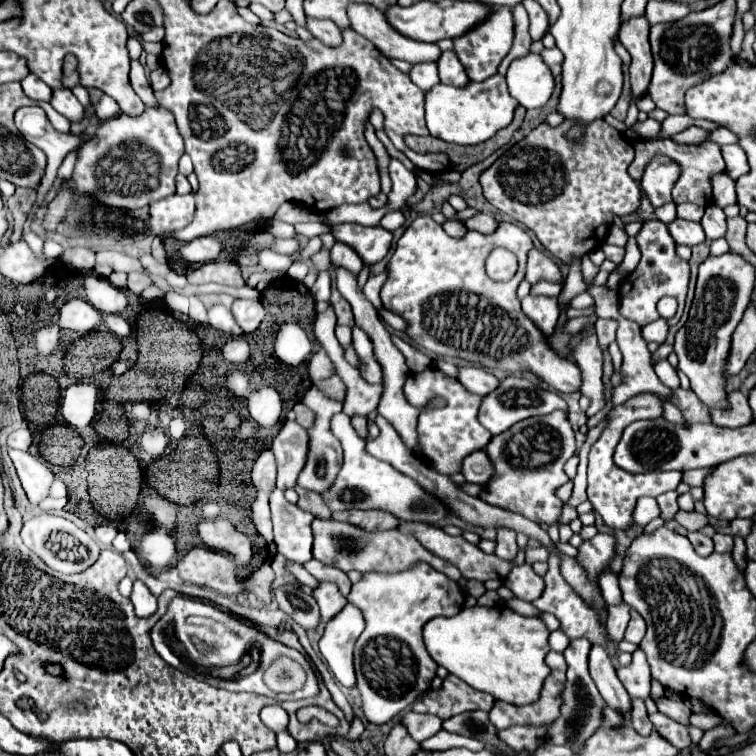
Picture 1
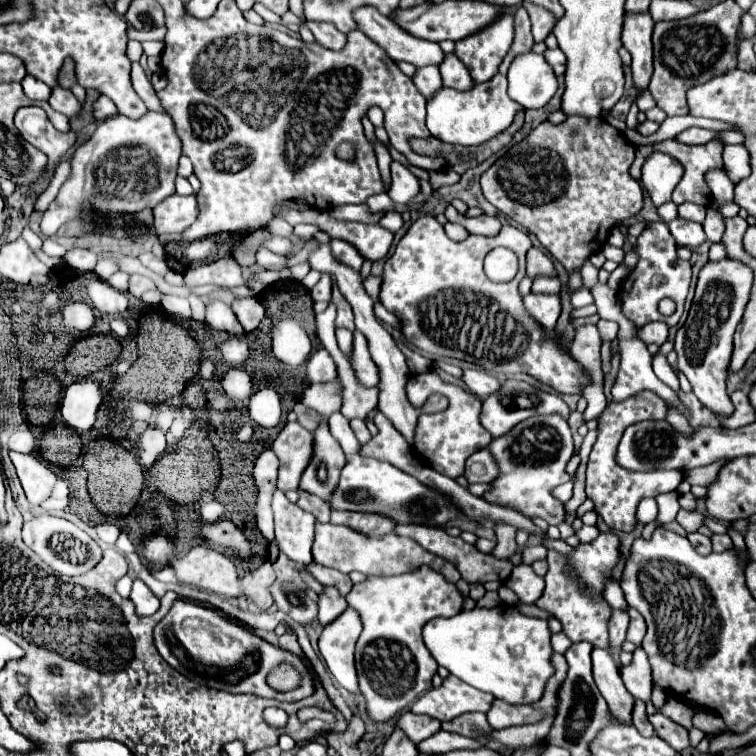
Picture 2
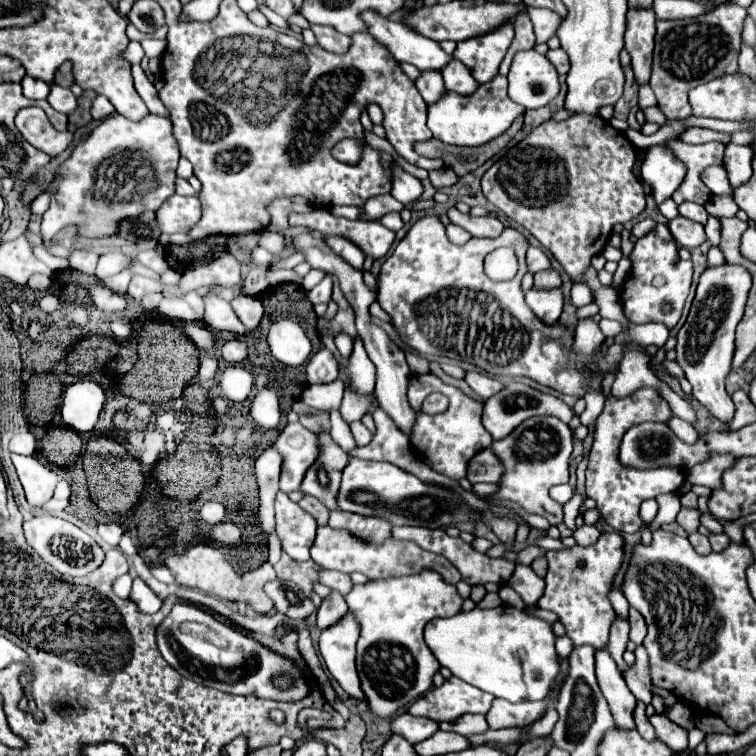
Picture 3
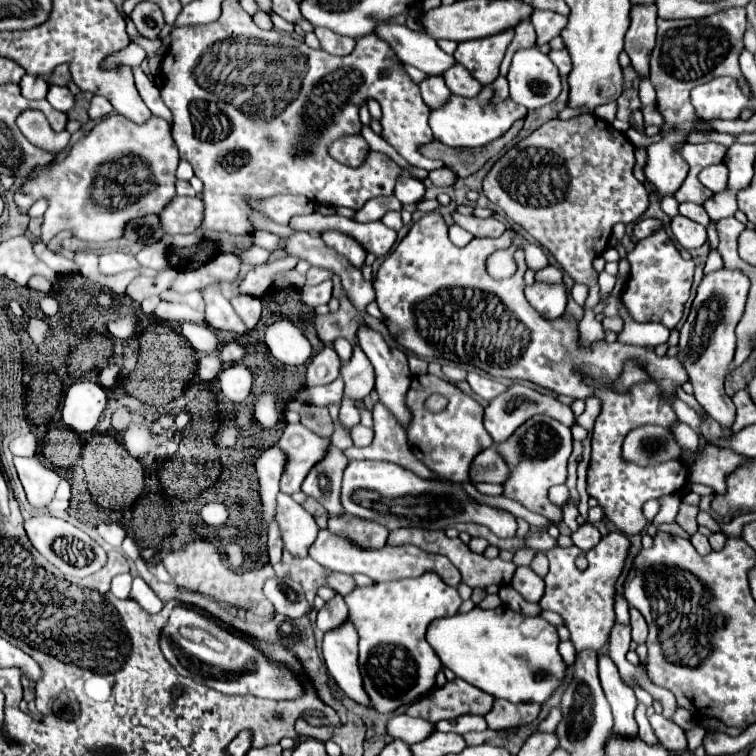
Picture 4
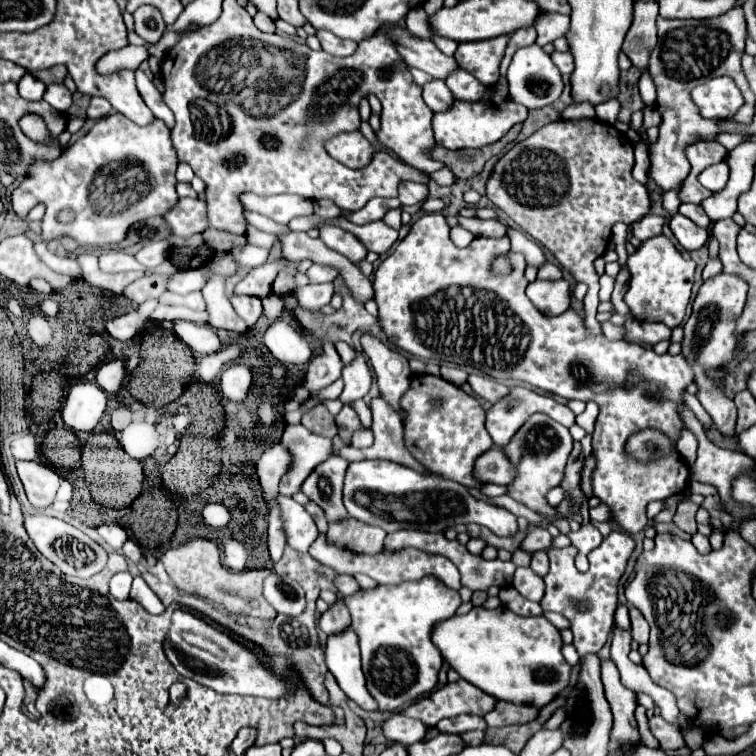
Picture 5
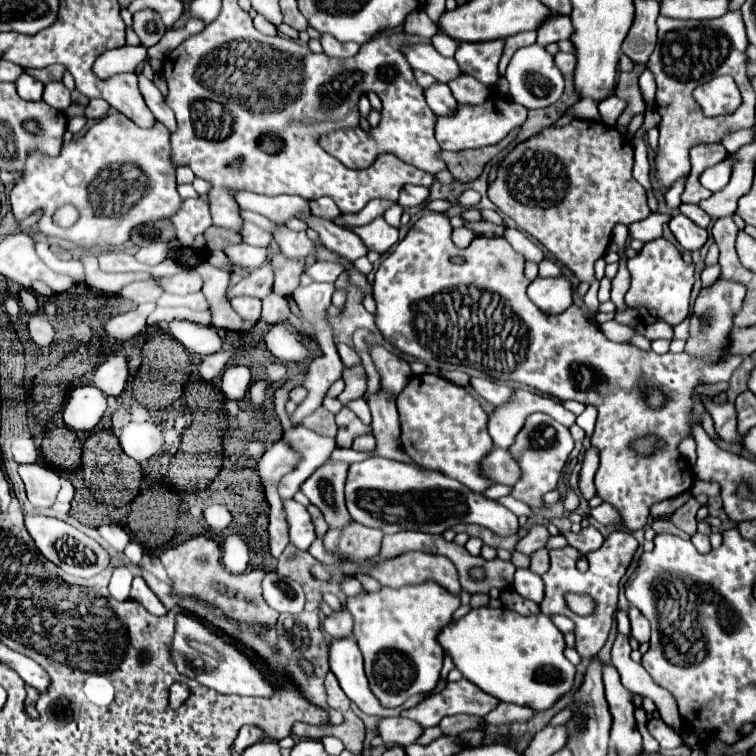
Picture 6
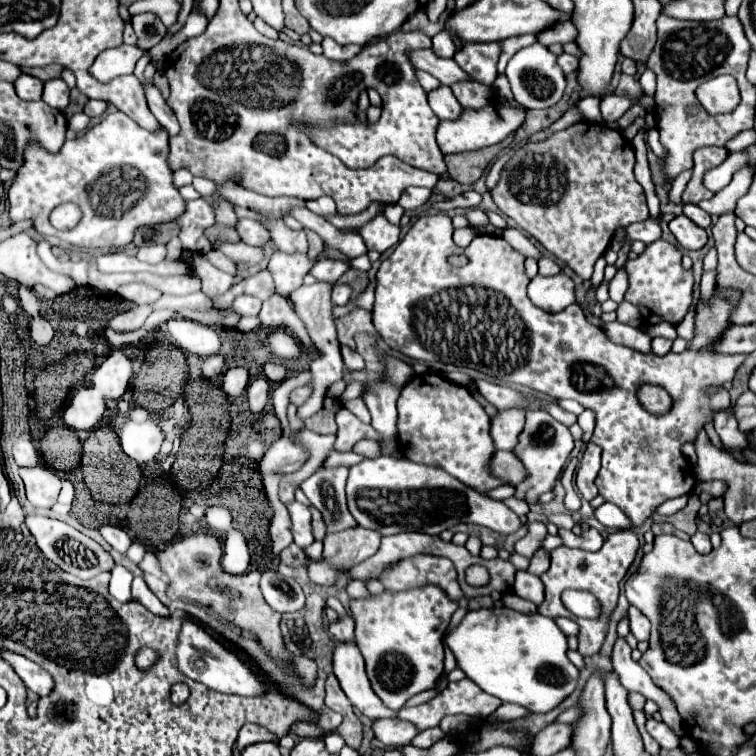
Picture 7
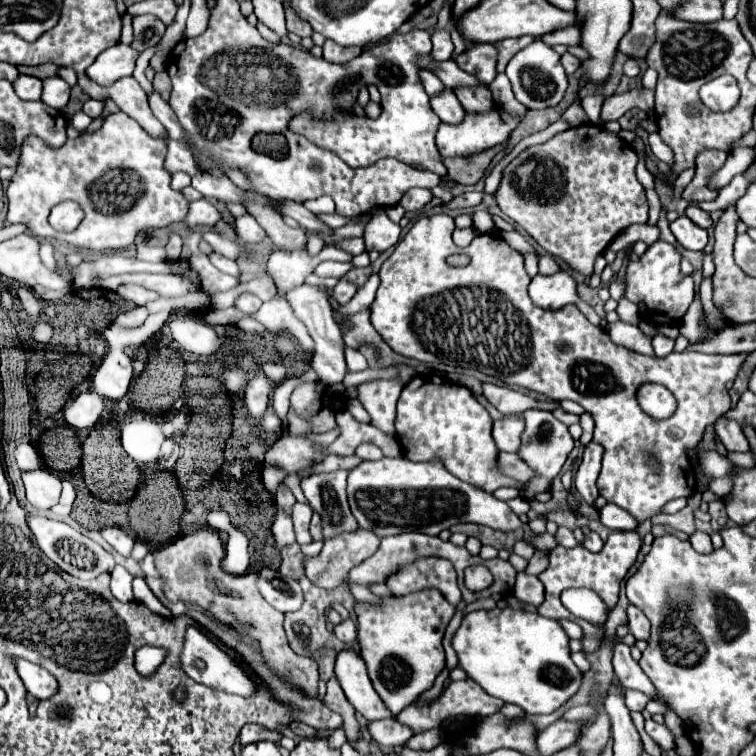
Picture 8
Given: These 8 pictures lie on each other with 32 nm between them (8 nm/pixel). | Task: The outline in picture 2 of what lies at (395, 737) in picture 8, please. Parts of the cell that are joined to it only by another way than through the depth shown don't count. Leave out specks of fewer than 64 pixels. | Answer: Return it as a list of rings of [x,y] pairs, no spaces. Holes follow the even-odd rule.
[[[404,712],[396,722],[396,726],[402,728],[408,734],[408,738],[414,740],[416,744],[436,734],[440,730],[440,724],[442,722],[432,720],[432,716],[416,716],[414,712]]]

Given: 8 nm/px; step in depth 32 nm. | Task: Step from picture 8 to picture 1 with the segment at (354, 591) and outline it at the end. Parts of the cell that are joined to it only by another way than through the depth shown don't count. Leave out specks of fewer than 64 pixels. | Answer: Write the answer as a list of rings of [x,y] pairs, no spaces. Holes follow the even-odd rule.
[[[308,560],[306,564],[304,564],[304,568],[316,578],[316,580],[330,580],[330,582],[336,582],[338,584],[338,588],[340,588],[340,592],[344,594],[344,596],[348,596],[348,592],[350,592],[350,580],[348,580],[348,576],[344,574],[344,572],[340,572],[340,568],[334,568],[334,566],[328,566],[328,564],[320,564],[320,560]]]

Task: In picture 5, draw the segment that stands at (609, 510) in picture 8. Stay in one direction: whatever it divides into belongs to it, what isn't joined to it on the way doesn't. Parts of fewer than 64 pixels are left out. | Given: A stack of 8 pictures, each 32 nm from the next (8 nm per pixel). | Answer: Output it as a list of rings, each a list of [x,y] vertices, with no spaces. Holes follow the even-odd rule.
[[[604,504],[590,508],[589,516],[592,522],[608,522],[610,520],[610,512],[608,512],[608,508]]]

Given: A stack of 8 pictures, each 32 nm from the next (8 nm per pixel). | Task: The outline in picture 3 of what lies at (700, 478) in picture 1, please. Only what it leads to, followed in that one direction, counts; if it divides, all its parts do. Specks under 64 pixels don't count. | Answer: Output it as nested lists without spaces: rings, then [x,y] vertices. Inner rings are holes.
[[[712,456],[708,462],[698,464],[696,468],[688,470],[686,480],[690,484],[702,484],[702,486],[708,486],[708,488],[716,488],[716,486],[720,486],[722,472],[728,466],[732,466],[734,462],[736,462],[736,458],[732,458],[732,456]]]

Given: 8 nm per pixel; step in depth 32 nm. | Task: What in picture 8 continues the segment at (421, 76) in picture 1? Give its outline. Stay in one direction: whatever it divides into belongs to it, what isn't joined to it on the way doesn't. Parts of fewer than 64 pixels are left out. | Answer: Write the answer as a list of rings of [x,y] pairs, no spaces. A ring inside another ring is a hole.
[[[444,88],[440,94],[430,98],[430,106],[432,110],[438,114],[438,118],[442,122],[450,122],[456,124],[464,118],[464,108],[460,106],[458,98],[454,96],[454,92],[450,88]]]

